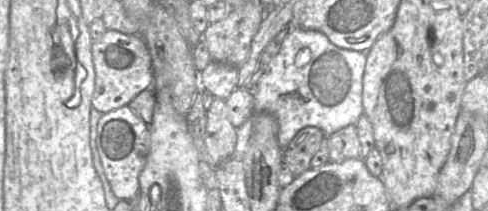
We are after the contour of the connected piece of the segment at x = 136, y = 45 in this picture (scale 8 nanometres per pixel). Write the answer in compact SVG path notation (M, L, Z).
M107 30L100 40L92 44L92 60L95 70L95 89L92 108L107 113L128 104L154 84L152 60L149 49L139 34L124 34Z

